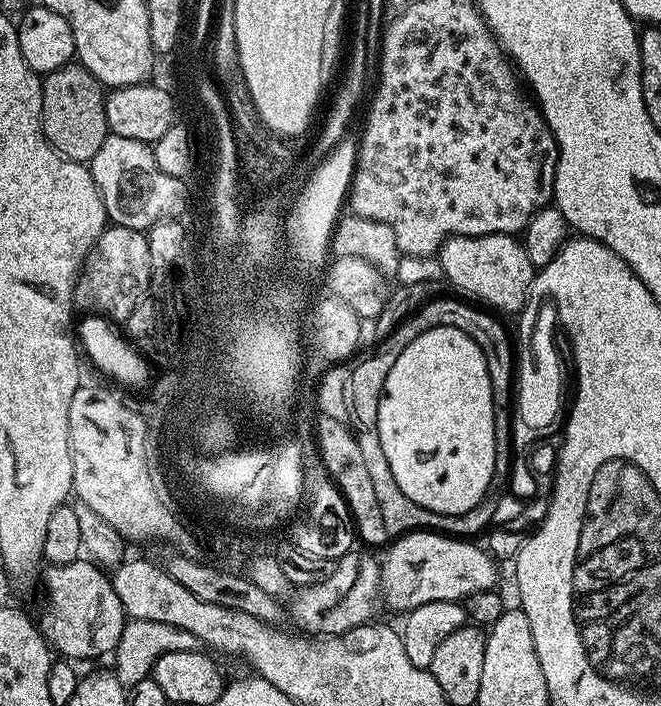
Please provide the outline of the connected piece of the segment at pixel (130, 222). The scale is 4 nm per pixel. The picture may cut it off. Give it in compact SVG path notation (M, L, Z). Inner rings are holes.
M109 134L90 161L92 177L104 203L105 217L112 224L147 230L157 221L176 218L186 204L186 184L181 177L166 174L145 141Z

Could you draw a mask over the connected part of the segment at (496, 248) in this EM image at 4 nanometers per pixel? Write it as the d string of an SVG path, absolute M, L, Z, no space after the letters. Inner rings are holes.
M486 234L485 236L449 236L440 246L438 259L443 272L443 279L449 285L461 288L463 295L468 298L477 296L485 300L489 309L501 308L504 312L519 313L527 301L528 290L532 284L534 269L526 254L523 243L515 235Z

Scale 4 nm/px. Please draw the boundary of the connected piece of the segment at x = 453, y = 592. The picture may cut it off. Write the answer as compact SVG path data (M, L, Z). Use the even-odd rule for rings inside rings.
M427 530L407 532L393 539L387 545L388 553L382 556L382 590L387 603L389 600L400 614L407 614L426 602L464 602L479 592L493 591L497 587L498 564L481 545L480 548L476 542Z

